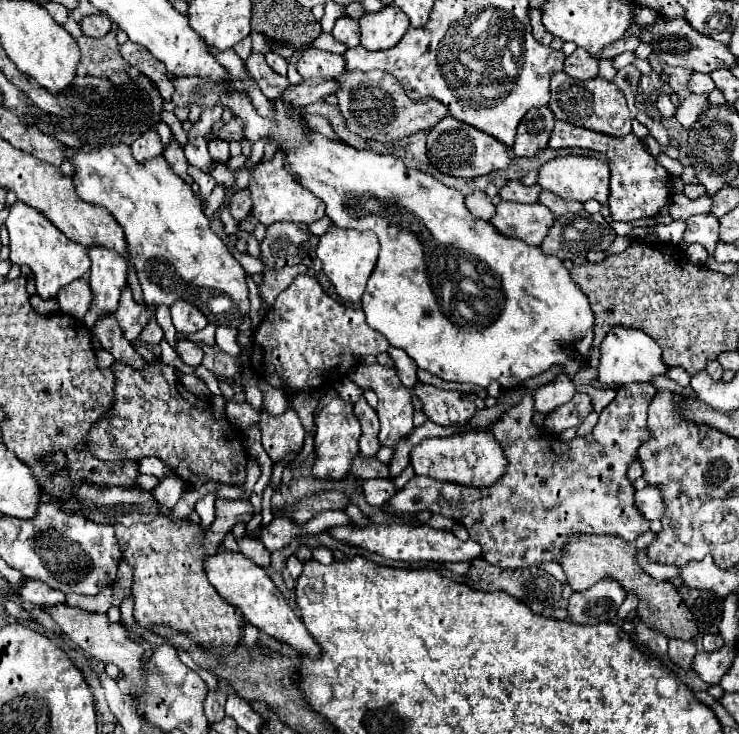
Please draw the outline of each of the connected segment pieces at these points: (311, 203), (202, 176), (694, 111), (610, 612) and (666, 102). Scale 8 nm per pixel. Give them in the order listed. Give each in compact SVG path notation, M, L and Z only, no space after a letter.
M275 153L271 161L261 161L255 167L255 175L249 181L249 191L251 191L251 201L253 209L251 215L267 225L273 225L277 221L291 221L291 223L313 223L325 215L325 203L317 199L313 193L305 191L289 173L283 169L283 153Z
M188 164L187 173L195 179L195 183L199 185L199 189L201 189L201 195L203 195L203 203L205 203L205 199L211 195L211 191L213 191L213 187L217 185L215 183L215 179L211 177L211 175L207 175L207 173L203 173L201 169L197 169L197 167L193 167L193 165Z
M689 95L679 107L677 107L677 121L683 129L691 129L693 123L699 119L699 111L703 109L703 105L707 105L705 95Z
M599 581L593 589L573 593L567 603L569 621L579 625L599 625L613 621L619 605L625 601L625 589L617 581Z
M660 95L656 102L659 114L663 117L669 118L676 112L676 107L672 104L668 95Z

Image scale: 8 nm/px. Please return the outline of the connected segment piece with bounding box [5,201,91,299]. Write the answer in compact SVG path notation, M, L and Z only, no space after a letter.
M15 201L9 209L9 217L5 219L5 227L9 231L9 247L11 247L11 263L29 265L35 273L37 293L43 299L53 299L61 287L71 281L83 277L89 271L89 255L83 245L69 241L41 211L23 201Z

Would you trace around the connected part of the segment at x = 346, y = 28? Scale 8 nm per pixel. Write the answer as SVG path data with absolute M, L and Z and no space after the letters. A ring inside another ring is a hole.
M341 17L337 19L331 35L347 45L347 47L357 47L359 45L359 29L357 29L357 21L349 21L349 17Z

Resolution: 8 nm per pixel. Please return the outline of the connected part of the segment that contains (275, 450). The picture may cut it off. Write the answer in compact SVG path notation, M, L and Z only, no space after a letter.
M289 407L283 415L273 417L269 413L261 413L261 433L263 433L263 449L271 457L273 463L281 461L289 453L299 453L303 447L305 429L297 417L297 413Z

